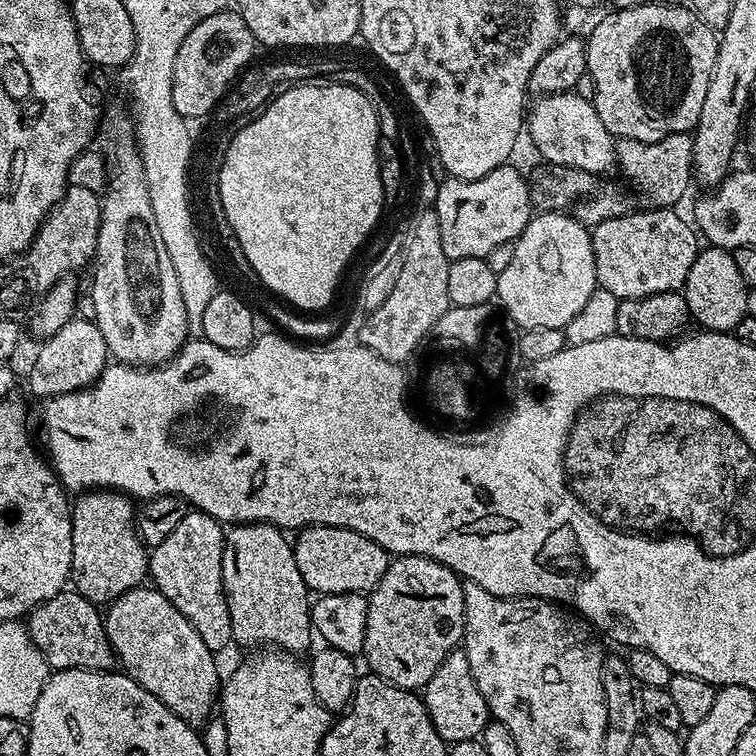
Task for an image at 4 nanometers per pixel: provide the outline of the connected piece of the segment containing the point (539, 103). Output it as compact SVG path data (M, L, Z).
M574 90L571 92L559 92L558 94L554 94L553 96L541 96L539 99L535 101L536 105L531 105L530 111L526 116L526 136L532 139L532 144L537 148L538 151L541 152L545 157L543 158L547 163L550 164L561 164L562 166L566 166L567 168L577 168L578 170L586 170L587 172L594 172L597 174L608 174L608 171L611 168L614 168L614 165L617 163L616 158L616 140L610 135L610 133L606 130L606 126L602 122L602 118L598 118L598 110L594 107L591 100L587 100L586 98L582 98L576 93Z

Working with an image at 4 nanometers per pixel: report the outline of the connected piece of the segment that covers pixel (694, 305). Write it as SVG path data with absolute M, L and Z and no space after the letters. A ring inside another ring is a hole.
M711 246L701 247L697 251L694 266L690 266L690 274L686 274L682 289L692 320L700 323L701 329L726 333L735 330L738 322L748 315L748 290L731 251Z

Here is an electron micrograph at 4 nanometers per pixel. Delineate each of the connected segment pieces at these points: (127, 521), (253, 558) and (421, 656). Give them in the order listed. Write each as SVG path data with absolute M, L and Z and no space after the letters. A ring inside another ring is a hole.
M116 489L85 491L71 505L72 566L69 581L75 592L94 605L112 603L147 579L150 552L136 533L135 509L133 499Z
M234 524L224 533L222 582L232 619L232 639L247 650L271 646L282 652L304 654L300 652L306 651L314 641L310 593L298 570L298 562L294 562L293 541L284 536L287 535L273 524Z
M398 556L389 563L386 574L382 574L382 578L378 582L378 586L372 589L368 596L368 613L366 614L366 634L364 635L363 659L368 659L368 664L375 675L380 676L384 680L389 680L394 686L399 688L407 688L409 690L423 690L430 682L430 678L434 678L434 670L438 670L438 666L442 666L442 662L449 654L457 651L458 645L464 639L464 584L461 577L457 576L446 566L442 566L436 560L431 560L429 556Z

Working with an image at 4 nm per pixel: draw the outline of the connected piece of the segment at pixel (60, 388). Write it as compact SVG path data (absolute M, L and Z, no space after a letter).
M73 317L41 344L28 372L28 388L40 400L87 388L100 377L110 360L101 330L87 317Z

